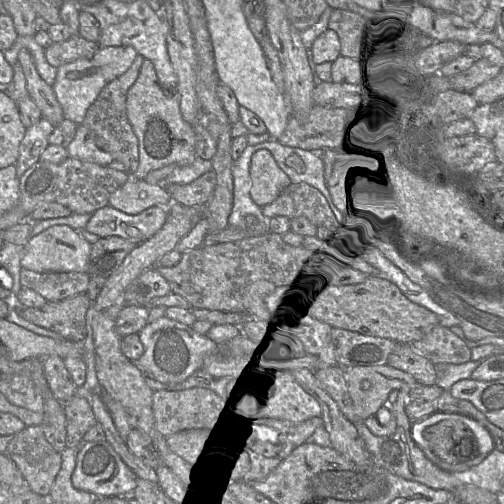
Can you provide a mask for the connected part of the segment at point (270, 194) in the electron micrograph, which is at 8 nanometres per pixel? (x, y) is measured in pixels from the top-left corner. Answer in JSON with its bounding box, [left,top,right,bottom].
[251,149,291,208]

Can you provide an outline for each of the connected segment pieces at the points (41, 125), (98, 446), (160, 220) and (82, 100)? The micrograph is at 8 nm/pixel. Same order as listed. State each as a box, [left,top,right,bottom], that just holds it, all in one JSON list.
[[15,117,54,180],[72,441,137,499],[86,205,168,244],[52,46,137,125]]

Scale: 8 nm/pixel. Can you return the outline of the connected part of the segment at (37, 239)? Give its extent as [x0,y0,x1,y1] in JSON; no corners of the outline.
[21,225,91,272]

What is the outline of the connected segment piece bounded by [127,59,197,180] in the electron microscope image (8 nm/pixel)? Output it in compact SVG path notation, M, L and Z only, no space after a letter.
M144 59L139 75L127 94L128 120L137 136L139 143L139 161L134 178L142 180L147 175L168 166L183 167L191 165L196 157L196 131L195 128L183 119L180 111L180 94L170 93L162 88L158 82L153 63Z

